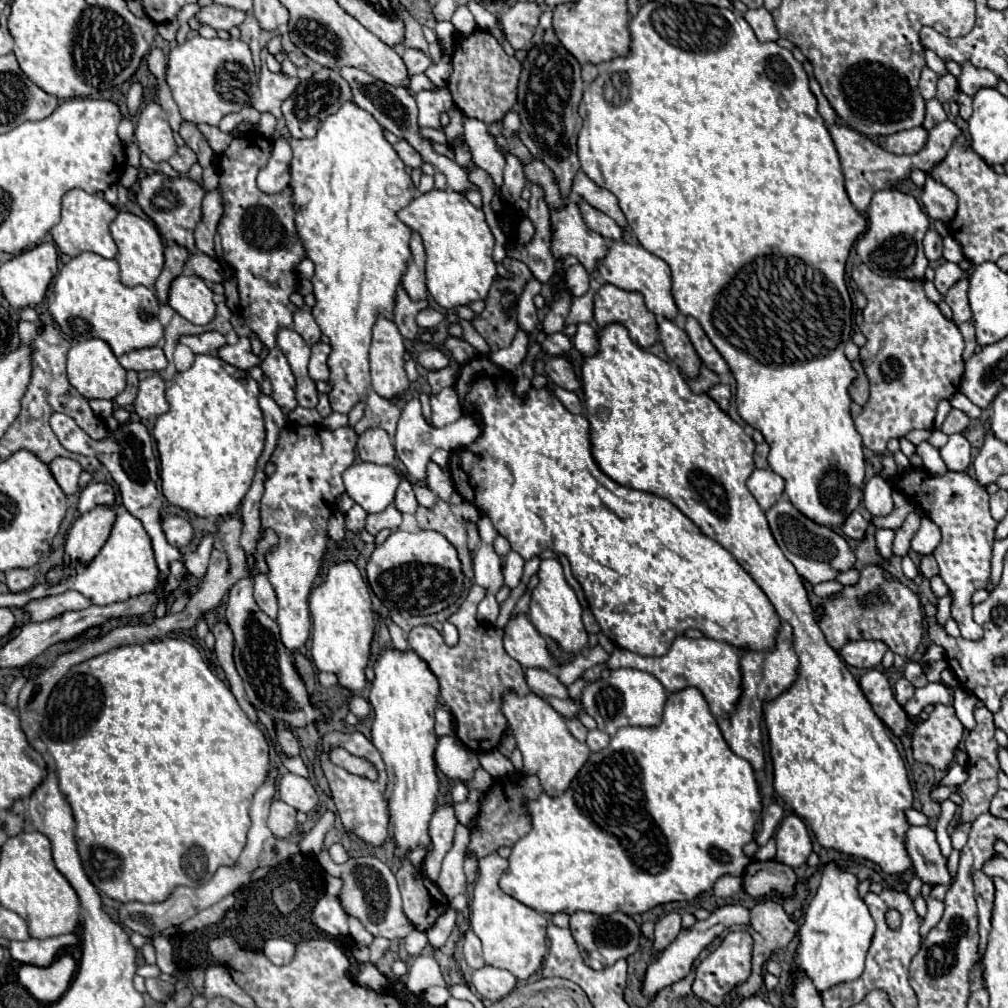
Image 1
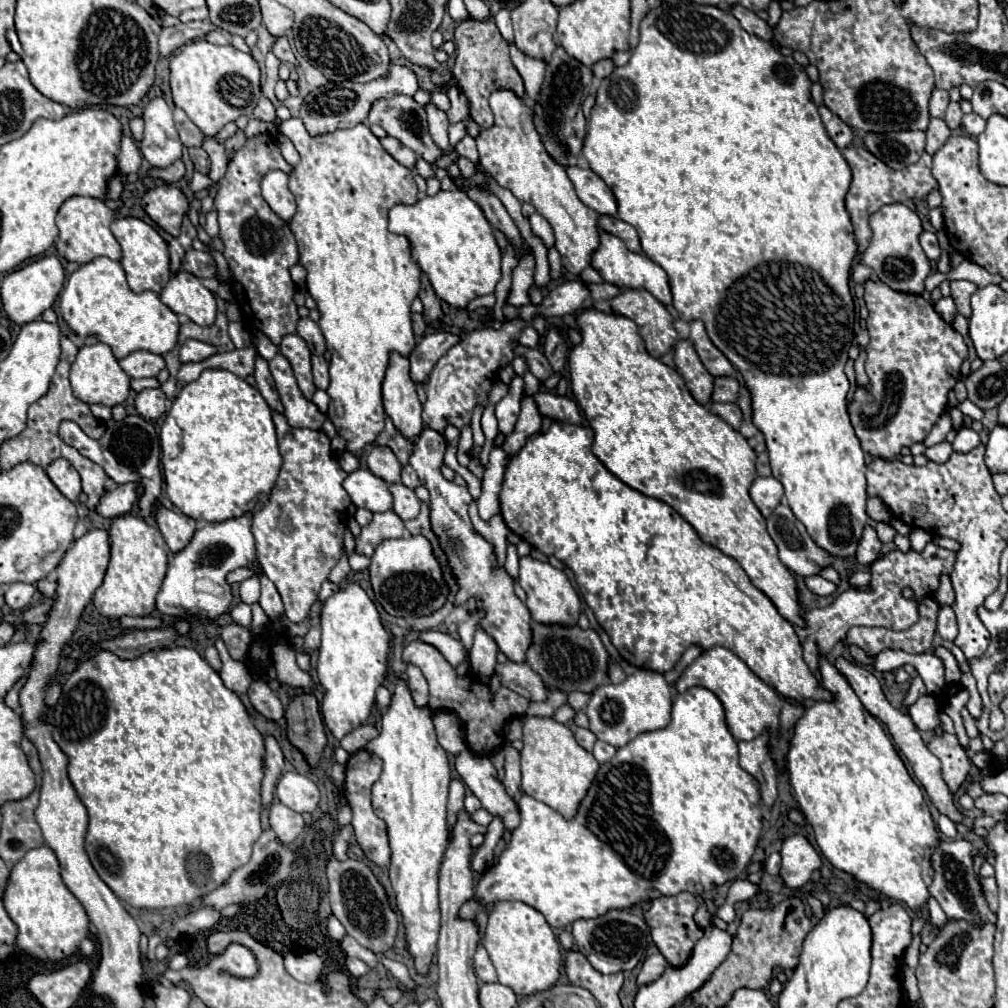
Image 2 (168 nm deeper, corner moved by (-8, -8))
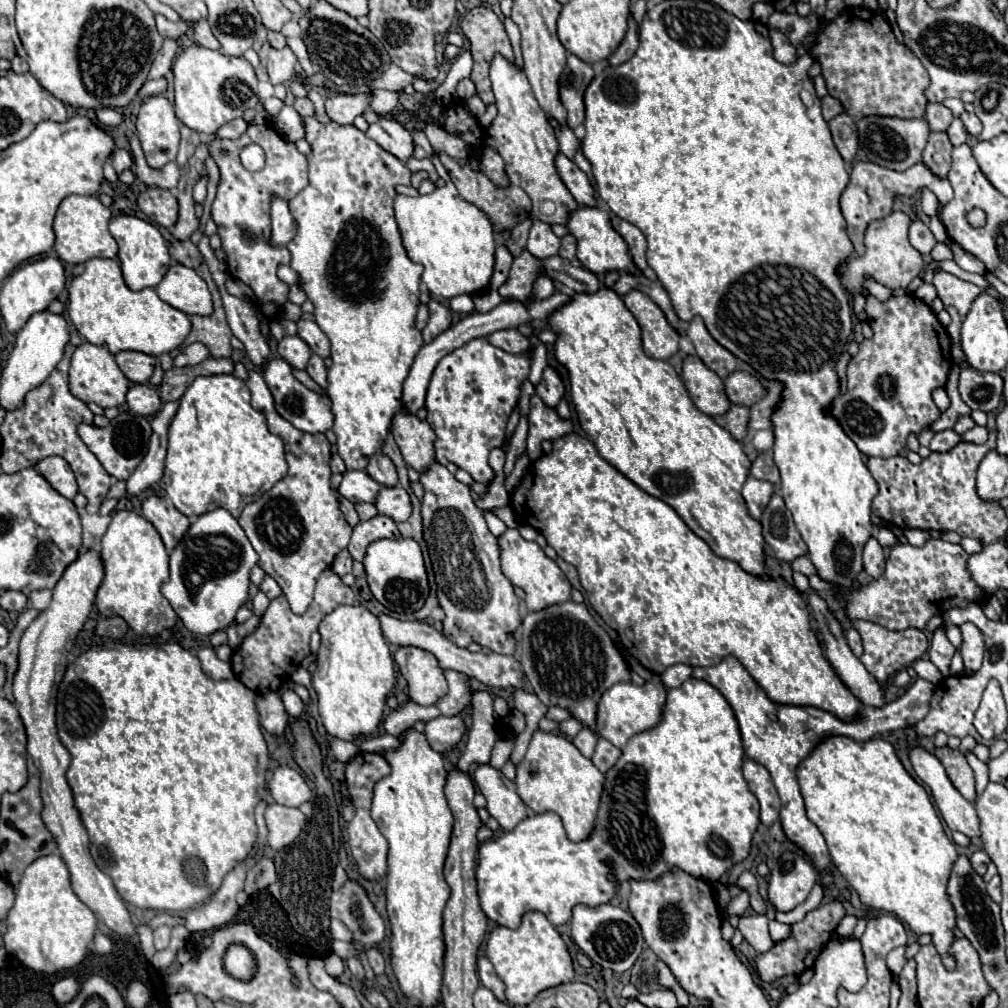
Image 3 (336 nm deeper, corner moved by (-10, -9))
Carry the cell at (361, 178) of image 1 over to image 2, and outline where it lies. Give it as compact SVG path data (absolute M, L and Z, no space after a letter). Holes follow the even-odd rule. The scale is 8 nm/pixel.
M290 117L280 125L250 119L244 129L248 139L266 131L280 131L282 135L290 137L300 153L300 163L290 173L290 191L296 197L296 215L290 219L290 229L298 243L300 265L308 271L306 287L318 303L318 325L326 337L328 351L332 353L330 387L326 391L332 399L328 417L336 425L336 431L348 441L348 451L360 457L362 449L370 445L384 429L380 387L388 365L388 355L392 351L408 355L416 345L410 325L410 305L418 297L422 271L412 259L410 239L388 231L388 211L394 205L414 205L418 201L418 187L410 169L400 165L364 123L320 137L310 137L298 117Z

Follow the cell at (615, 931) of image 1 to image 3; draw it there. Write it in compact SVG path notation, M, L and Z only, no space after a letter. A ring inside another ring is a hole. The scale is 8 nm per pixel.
M576 904L572 910L570 928L572 928L572 940L602 970L626 972L636 962L636 958L640 956L642 946L644 946L640 926L632 918L632 914L618 906L612 906L612 904L600 904L594 908L586 906L586 904Z

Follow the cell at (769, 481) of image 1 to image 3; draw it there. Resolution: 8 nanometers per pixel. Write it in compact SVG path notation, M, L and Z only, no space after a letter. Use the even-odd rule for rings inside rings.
M748 476L744 488L742 488L742 498L746 502L746 508L748 508L748 514L758 520L762 516L762 510L766 508L766 504L770 502L770 496L774 492L774 486L770 482L764 482L764 480L758 480L758 478L752 478Z

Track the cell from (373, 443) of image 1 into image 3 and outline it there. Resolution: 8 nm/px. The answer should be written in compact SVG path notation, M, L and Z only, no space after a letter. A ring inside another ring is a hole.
M376 452L370 462L366 472L382 486L396 486L398 484L398 476L396 476L396 468L392 464L392 460L388 456L384 456L382 452Z

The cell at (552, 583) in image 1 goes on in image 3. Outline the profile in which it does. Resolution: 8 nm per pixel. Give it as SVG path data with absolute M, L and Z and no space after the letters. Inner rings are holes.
M506 530L502 536L498 536L498 546L500 546L500 568L502 574L514 584L520 586L526 592L526 608L530 612L542 610L550 604L560 604L570 600L570 582L564 576L564 572L558 568L554 560L550 560L544 550L536 542L528 542L520 536L518 530Z

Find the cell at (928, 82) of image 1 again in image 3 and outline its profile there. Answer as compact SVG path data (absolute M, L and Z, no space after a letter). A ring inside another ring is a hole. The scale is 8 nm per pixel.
M928 104L926 108L926 114L924 114L928 126L930 126L930 132L946 132L950 122L952 122L952 112L942 106L942 104Z

